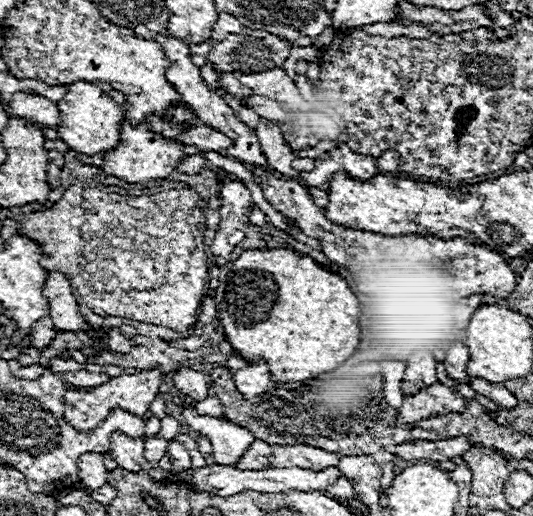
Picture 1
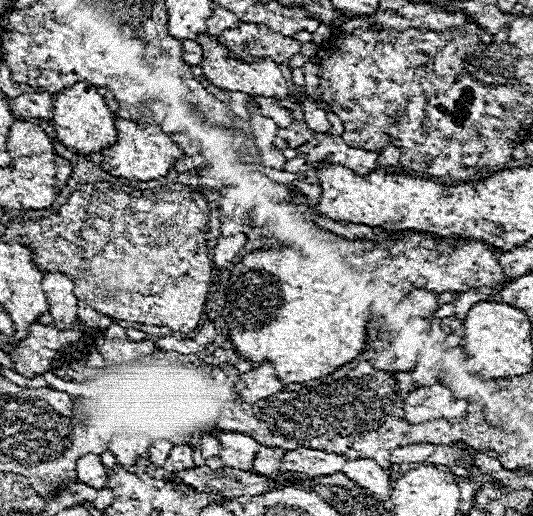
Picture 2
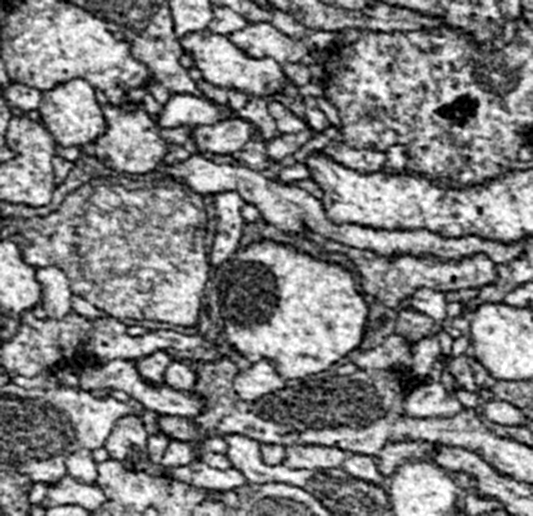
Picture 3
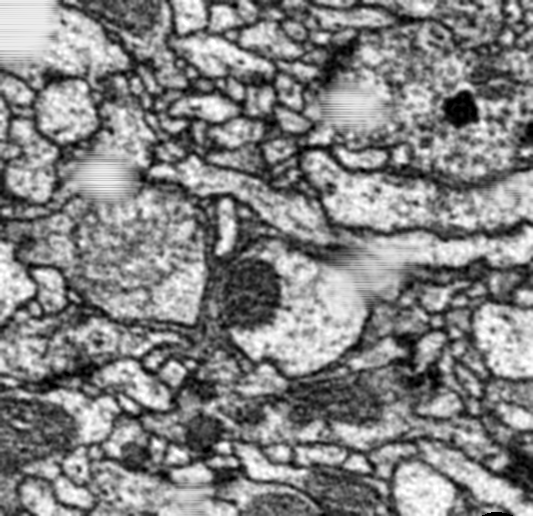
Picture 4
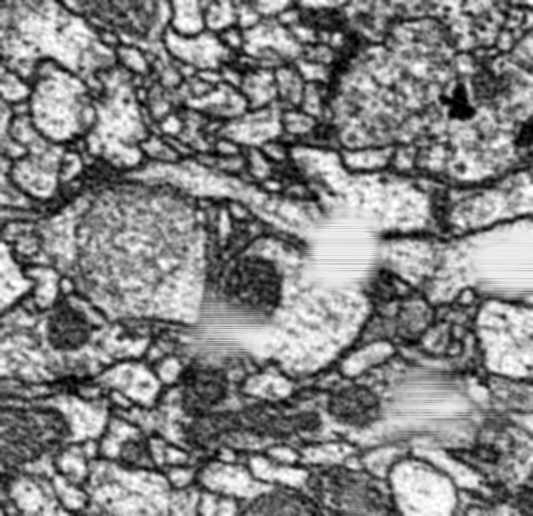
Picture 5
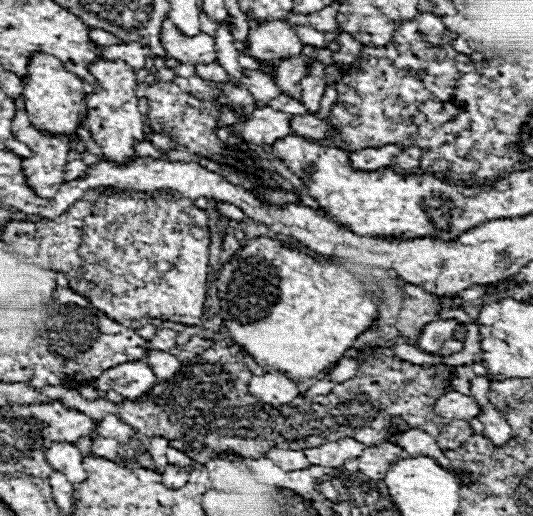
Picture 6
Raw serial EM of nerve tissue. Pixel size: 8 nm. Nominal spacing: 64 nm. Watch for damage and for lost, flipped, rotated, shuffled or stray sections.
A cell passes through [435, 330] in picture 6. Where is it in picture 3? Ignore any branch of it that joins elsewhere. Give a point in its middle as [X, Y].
[427, 353]

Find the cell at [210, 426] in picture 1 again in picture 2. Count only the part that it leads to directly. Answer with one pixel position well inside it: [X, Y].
[239, 450]

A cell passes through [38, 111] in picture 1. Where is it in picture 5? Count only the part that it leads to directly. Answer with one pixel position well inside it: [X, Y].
[13, 90]

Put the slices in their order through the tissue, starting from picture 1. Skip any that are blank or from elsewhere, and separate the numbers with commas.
1, 2, 3, 4, 5, 6

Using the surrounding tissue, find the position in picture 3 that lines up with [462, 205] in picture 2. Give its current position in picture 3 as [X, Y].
[466, 208]

